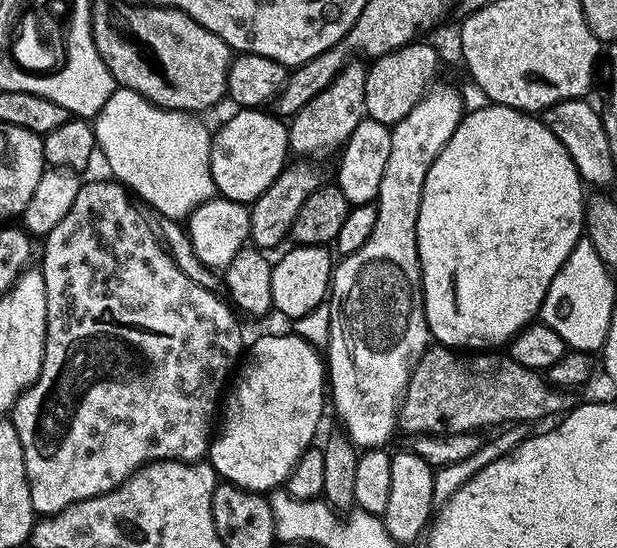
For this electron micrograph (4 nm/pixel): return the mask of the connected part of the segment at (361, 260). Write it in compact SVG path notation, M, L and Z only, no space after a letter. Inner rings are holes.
M430 85L409 114L391 127L390 158L386 161L381 187L375 198L378 220L374 220L374 232L370 232L370 240L366 240L366 244L362 244L358 252L343 255L335 263L332 272L329 336L336 342L340 341L346 353L352 354L352 363L343 366L336 358L327 359L326 382L330 387L330 406L331 409L332 406L336 409L336 414L344 425L343 433L354 447L364 452L389 445L387 442L391 440L392 433L398 430L398 415L409 393L412 372L430 346L416 243L418 208L422 204L426 172L430 172L430 164L438 160L450 136L454 136L466 110L463 96L454 87L438 85Z

